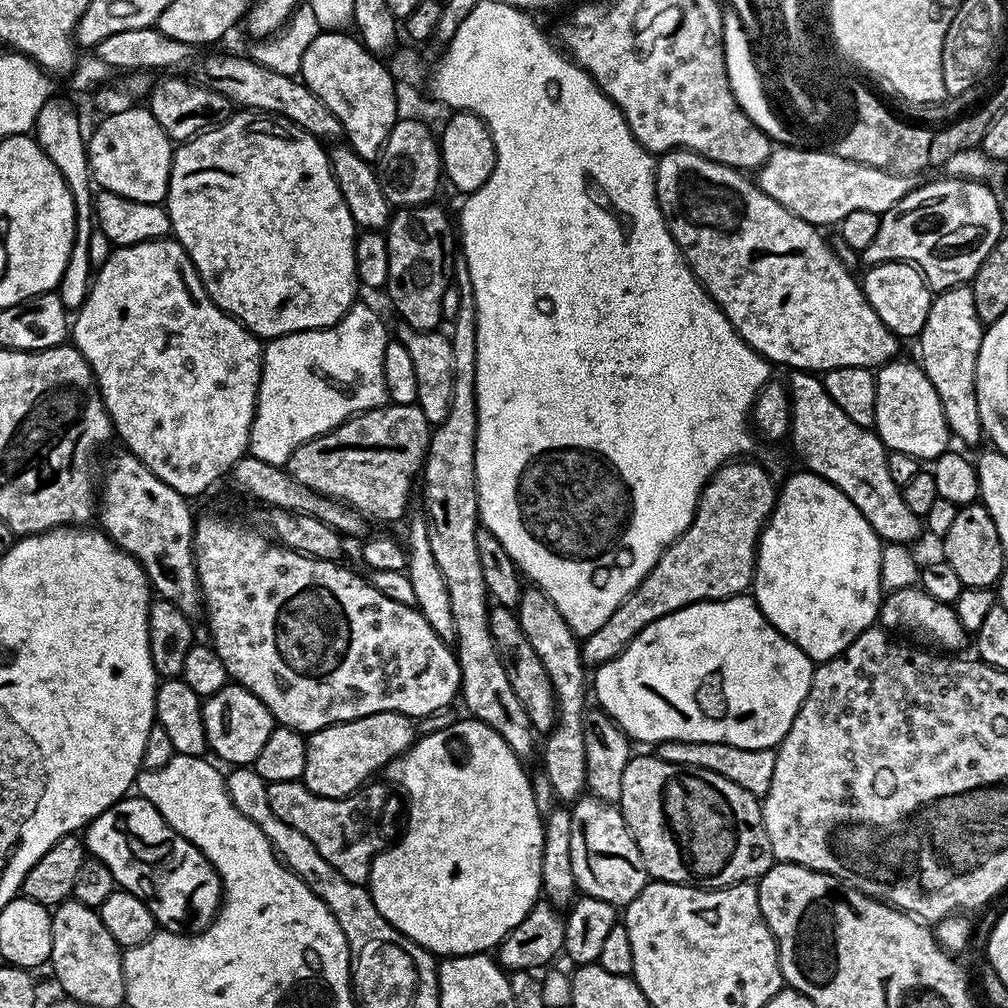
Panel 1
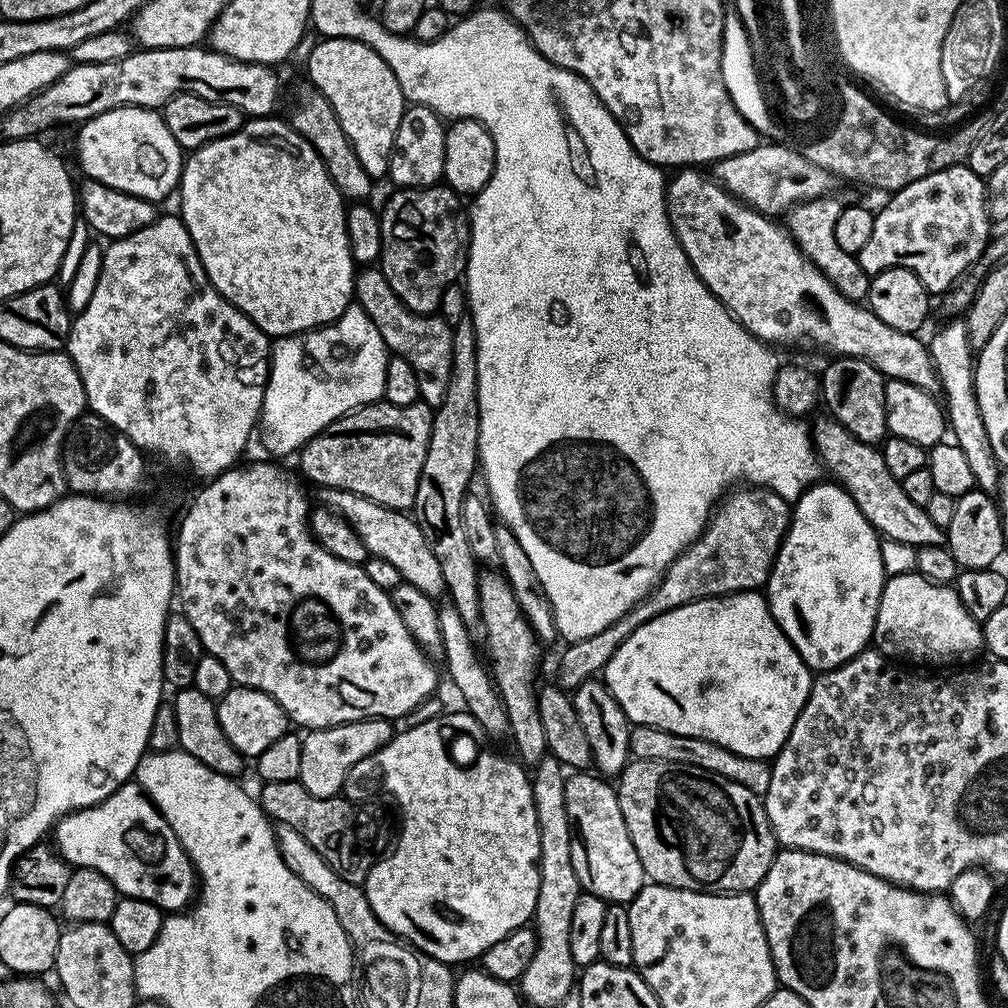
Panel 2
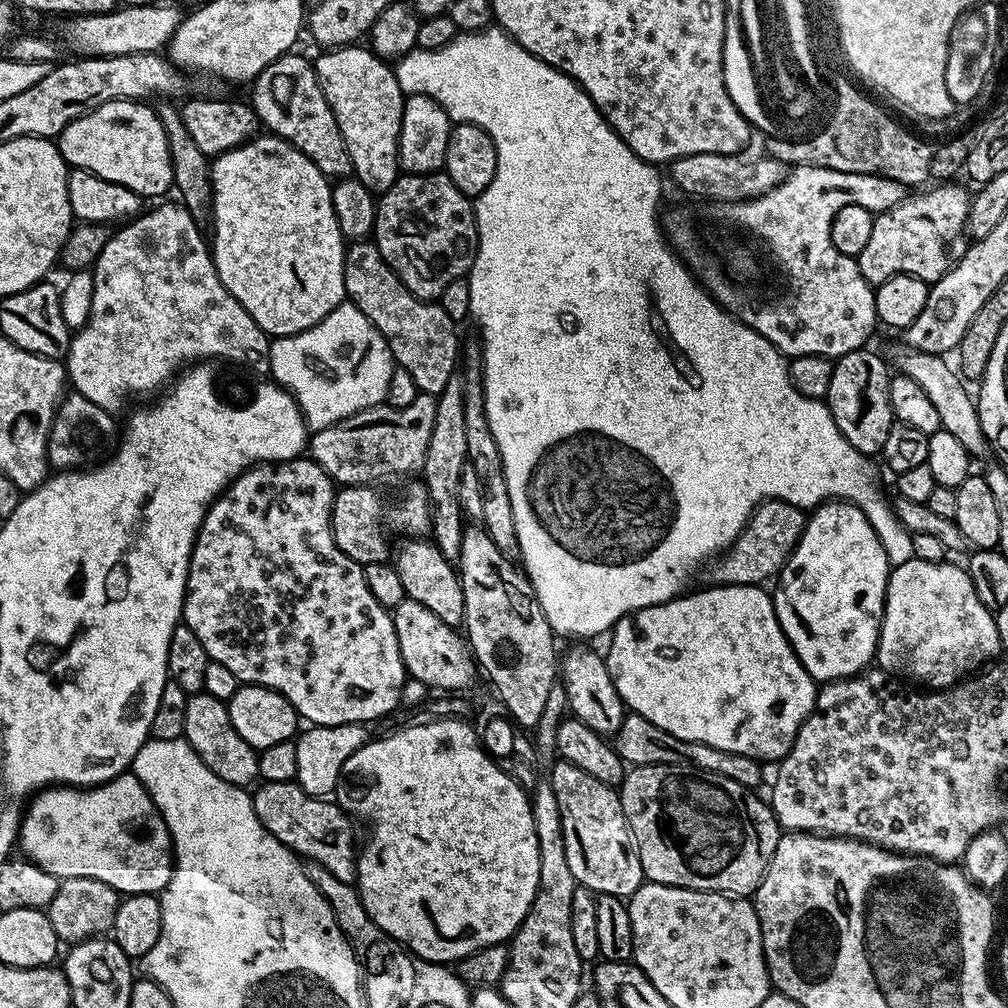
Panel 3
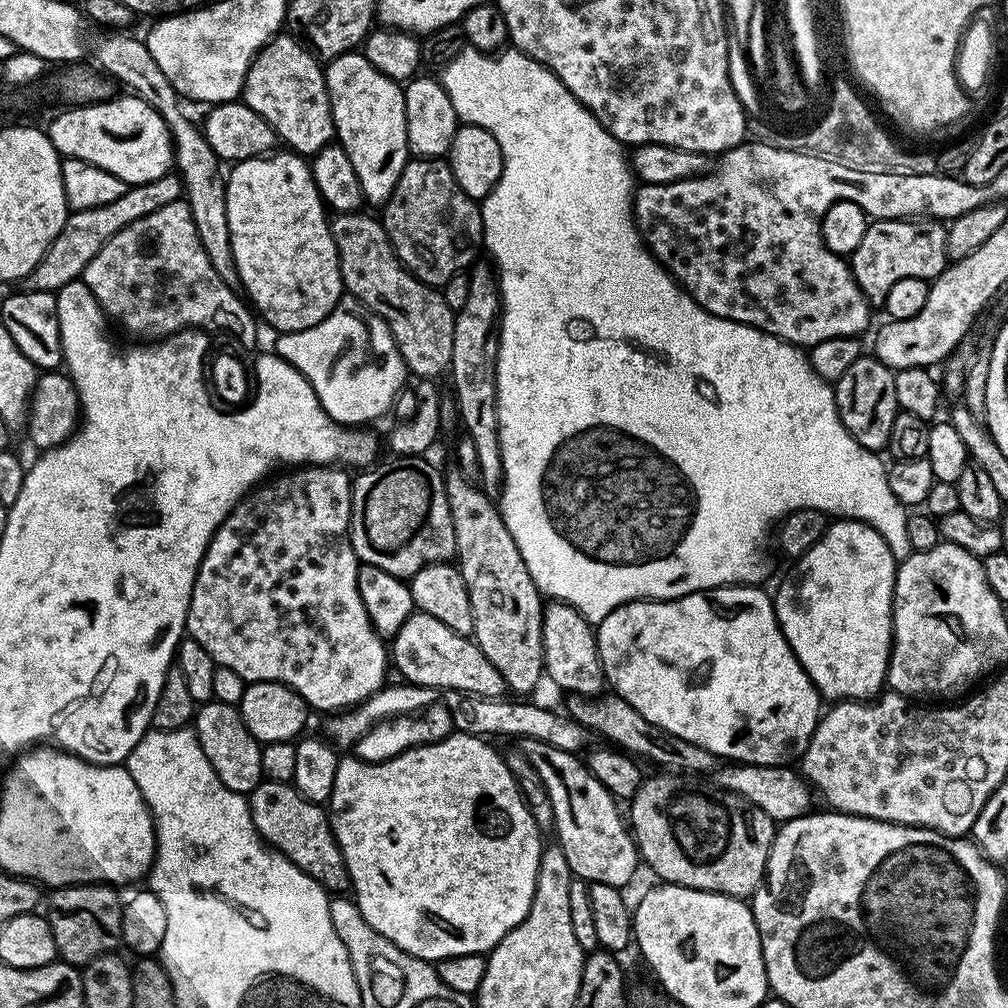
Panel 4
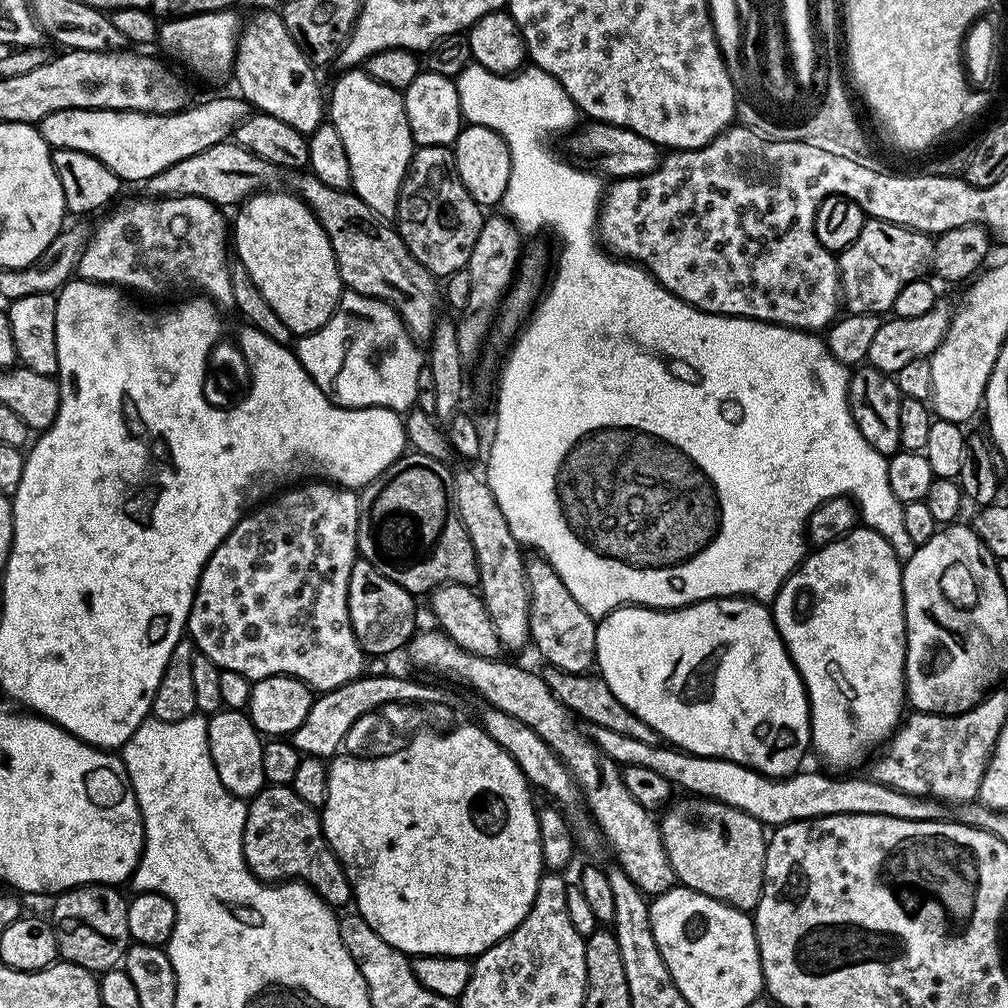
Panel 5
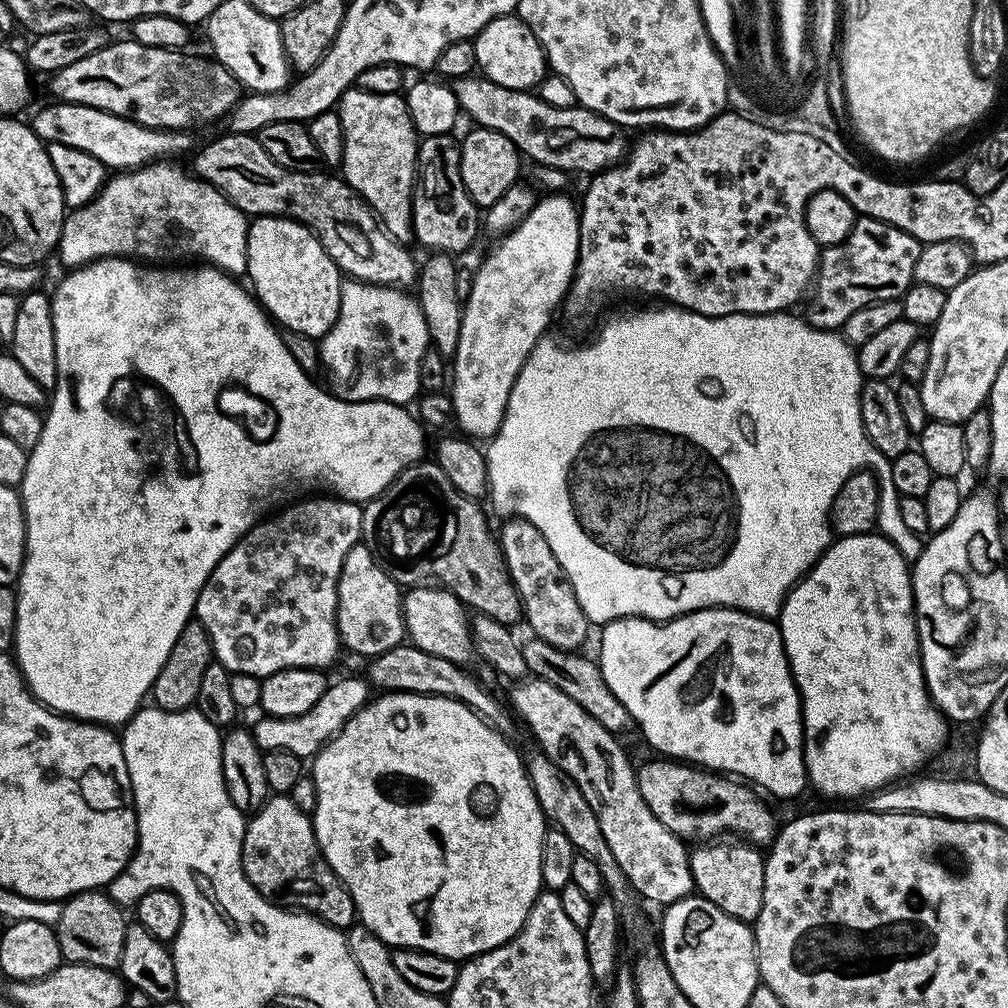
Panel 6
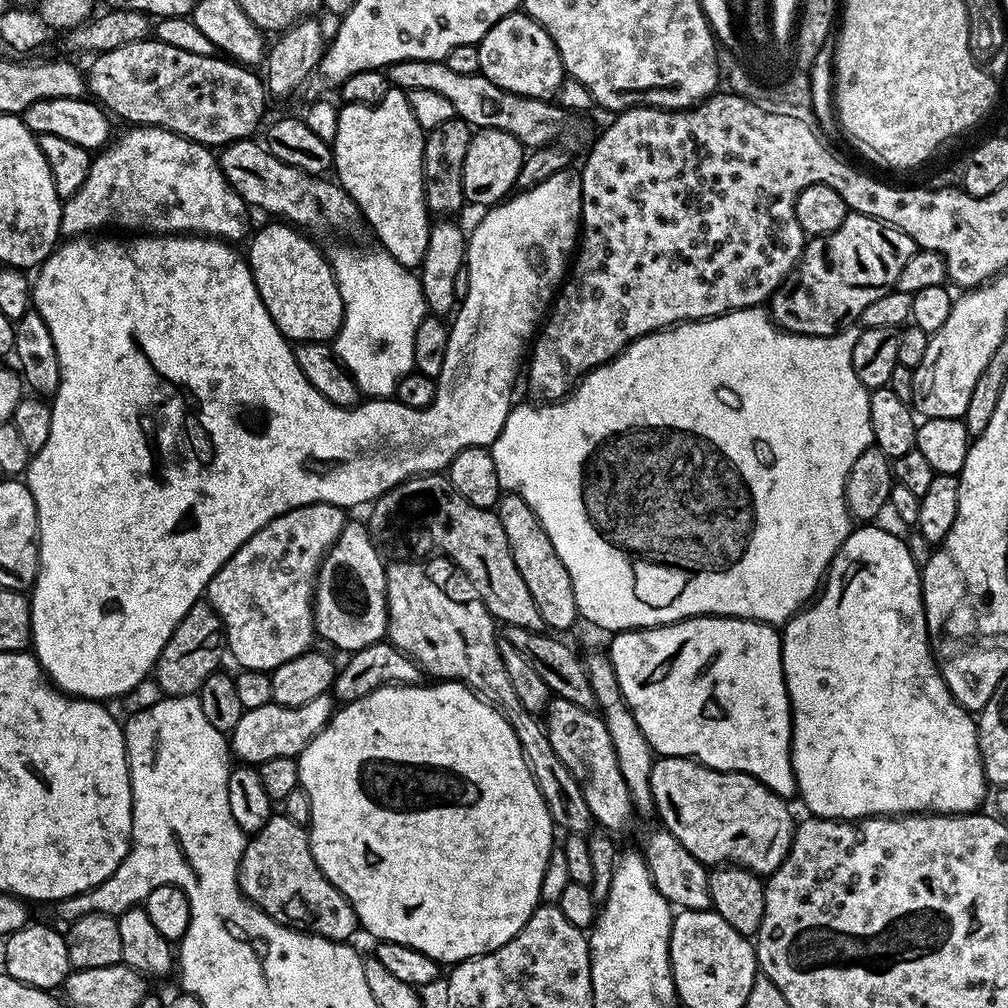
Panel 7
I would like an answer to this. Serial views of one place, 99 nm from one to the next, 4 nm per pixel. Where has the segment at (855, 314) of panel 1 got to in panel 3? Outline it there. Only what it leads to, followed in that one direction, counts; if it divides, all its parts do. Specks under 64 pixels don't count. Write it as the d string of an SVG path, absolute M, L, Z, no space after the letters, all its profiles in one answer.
M899 346L886 352L887 359L891 367L897 373L906 378L914 378L922 390L926 390L930 402L934 402L934 407L938 410L938 418L943 431L954 434L962 446L966 446L969 454L976 454L986 448L982 422L980 421L980 409L977 401L968 393L969 385L962 379L959 371L947 364L945 357L941 354L930 354L929 352L913 352L907 346Z

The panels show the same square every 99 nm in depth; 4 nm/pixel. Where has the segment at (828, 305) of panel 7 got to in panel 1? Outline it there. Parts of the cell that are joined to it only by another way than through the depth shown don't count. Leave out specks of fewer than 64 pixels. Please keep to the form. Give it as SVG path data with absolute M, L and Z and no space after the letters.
M945 175L944 180L913 187L902 202L882 213L878 235L862 253L865 265L901 260L920 269L929 288L943 290L967 285L978 266L1005 235L1006 222L1000 213L1000 200L989 185L979 180L961 180Z

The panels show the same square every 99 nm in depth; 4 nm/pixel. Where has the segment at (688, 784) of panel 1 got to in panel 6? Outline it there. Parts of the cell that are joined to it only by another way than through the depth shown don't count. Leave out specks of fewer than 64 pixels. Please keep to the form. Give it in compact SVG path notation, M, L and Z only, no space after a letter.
M716 838L711 842L701 843L691 849L688 857L692 877L696 883L695 891L706 897L718 910L730 914L734 918L745 922L755 922L758 914L762 910L762 898L764 897L764 883L766 874L764 873L765 857L759 847L753 846L743 838Z

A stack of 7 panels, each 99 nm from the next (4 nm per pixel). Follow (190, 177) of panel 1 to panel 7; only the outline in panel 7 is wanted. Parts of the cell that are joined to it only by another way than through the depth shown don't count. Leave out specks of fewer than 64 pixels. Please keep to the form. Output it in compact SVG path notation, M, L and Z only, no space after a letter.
M287 222L268 223L272 224L258 229L256 237L254 232L246 259L270 318L289 342L331 341L344 320L344 303L327 255L319 252L307 240L309 237L293 225Z

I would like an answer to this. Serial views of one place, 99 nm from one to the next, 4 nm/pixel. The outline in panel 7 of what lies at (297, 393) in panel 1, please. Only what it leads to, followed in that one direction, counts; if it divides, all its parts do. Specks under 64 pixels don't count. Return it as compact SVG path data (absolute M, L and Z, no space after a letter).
M340 244L337 248L327 249L326 255L328 263L332 265L332 272L336 275L336 285L342 294L342 302L344 303L344 320L340 323L340 331L334 337L334 347L336 356L348 373L354 378L354 382L360 388L361 393L368 398L388 398L395 393L398 382L406 373L413 371L414 368L414 333L418 330L418 322L422 322L422 318L426 315L426 305L424 295L422 294L422 286L420 285L419 275L413 269L402 266L398 262L394 262L394 258L390 258L390 254L383 250L375 250L371 252L368 248L355 248L352 244Z

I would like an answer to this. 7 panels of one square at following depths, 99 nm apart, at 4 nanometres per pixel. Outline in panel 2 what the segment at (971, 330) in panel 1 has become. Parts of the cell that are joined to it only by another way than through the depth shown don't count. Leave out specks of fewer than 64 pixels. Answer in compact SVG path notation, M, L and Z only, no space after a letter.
M956 318L953 324L940 328L927 341L928 352L936 367L940 379L942 407L946 413L946 424L950 429L951 439L966 454L970 470L976 479L976 488L989 494L999 493L1002 465L990 446L990 434L986 434L986 422L982 422L982 410L976 397L976 373L974 371L974 353L963 319Z

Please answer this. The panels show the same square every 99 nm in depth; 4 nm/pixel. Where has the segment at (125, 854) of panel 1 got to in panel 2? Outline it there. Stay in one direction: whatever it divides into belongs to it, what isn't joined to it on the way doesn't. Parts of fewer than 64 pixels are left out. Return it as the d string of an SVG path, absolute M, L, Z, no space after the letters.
M135 782L123 784L100 804L79 808L69 816L62 817L54 825L54 836L55 832L54 847L69 866L73 869L98 870L106 878L110 878L110 882L121 897L133 896L139 900L145 900L168 914L187 909L193 903L194 893L198 888L196 870L186 850L178 842L174 830L170 830L166 818L140 789L139 784Z

